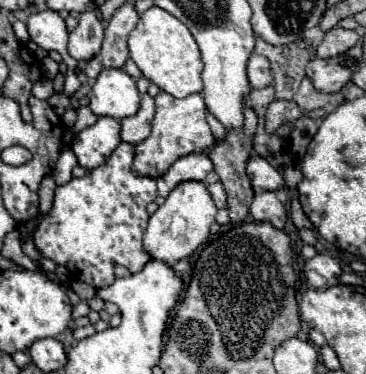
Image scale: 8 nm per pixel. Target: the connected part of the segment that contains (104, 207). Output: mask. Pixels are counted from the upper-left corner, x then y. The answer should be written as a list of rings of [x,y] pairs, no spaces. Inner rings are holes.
[[[120,143],[102,167],[56,187],[52,211],[44,215],[34,233],[34,243],[42,257],[64,265],[74,279],[82,279],[94,289],[114,283],[114,265],[124,265],[130,273],[138,273],[150,259],[142,247],[142,235],[148,225],[146,205],[156,199],[158,191],[154,179],[132,173],[132,159],[134,147]]]

